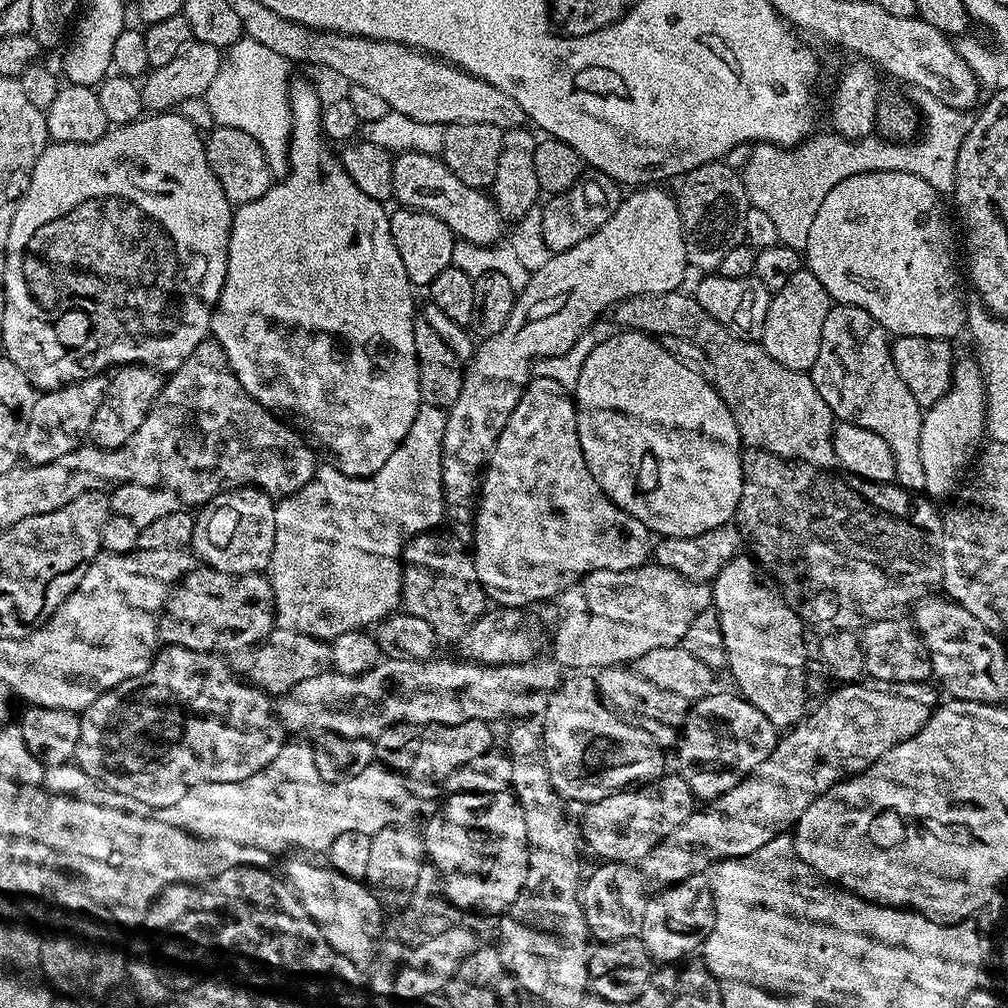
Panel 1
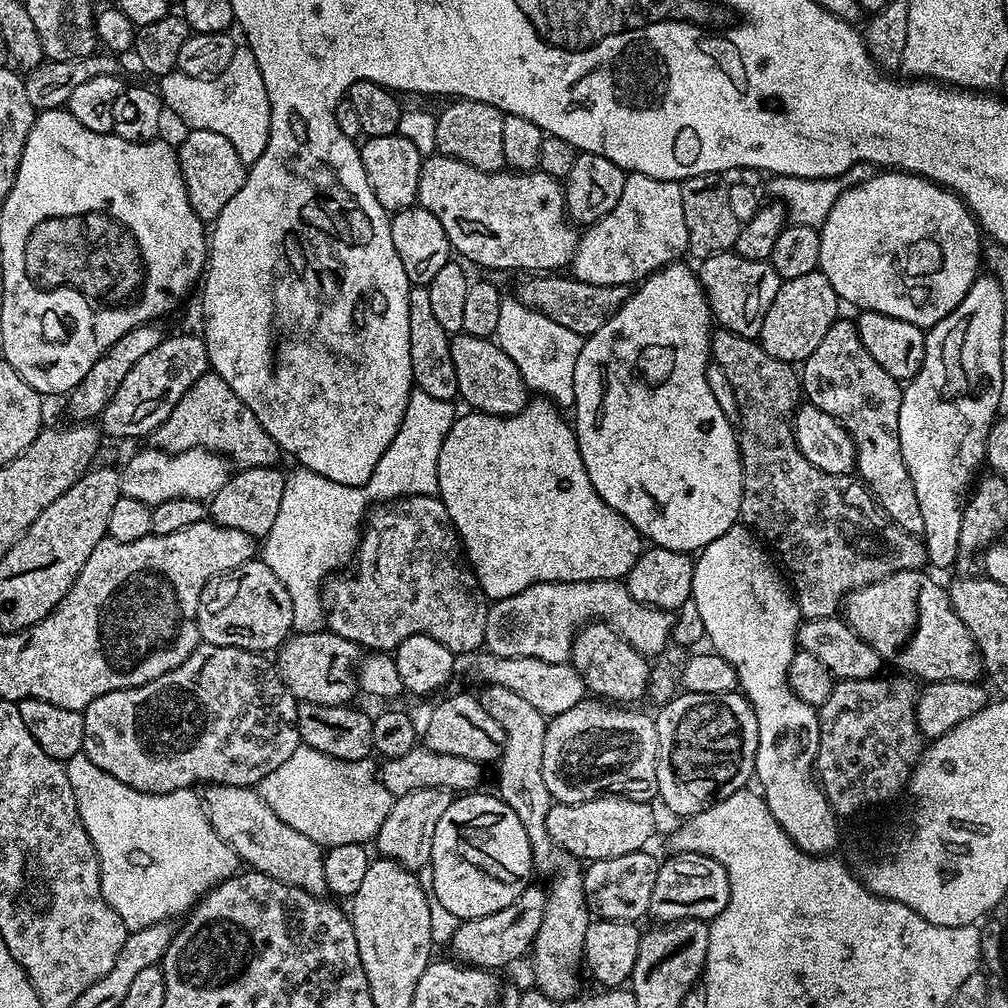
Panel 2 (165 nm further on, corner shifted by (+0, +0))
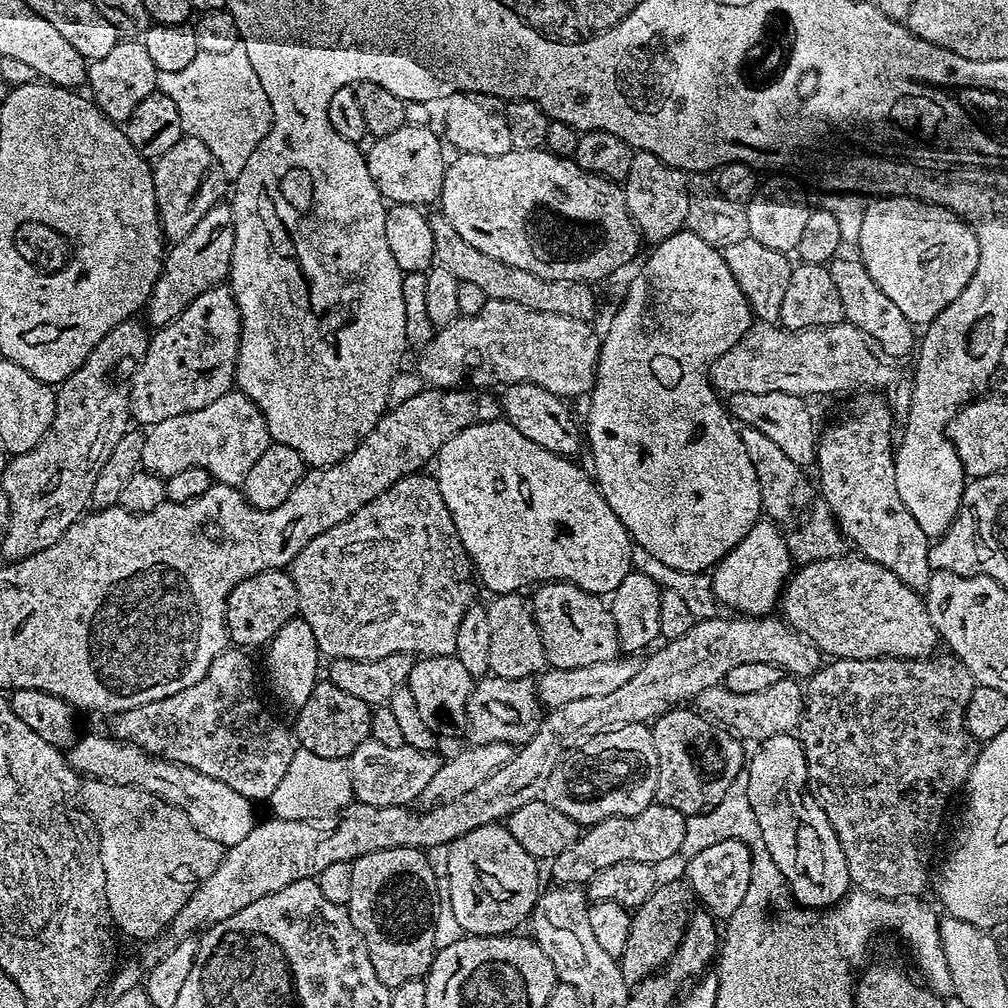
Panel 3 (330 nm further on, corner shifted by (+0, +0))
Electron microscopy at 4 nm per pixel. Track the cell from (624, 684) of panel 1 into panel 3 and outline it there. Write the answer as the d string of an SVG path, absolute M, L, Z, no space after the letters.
M563 582L545 583L540 590L536 608L534 604L534 619L544 647L544 659L551 667L590 666L594 662L615 660L621 655L612 609L599 600L601 597L597 593Z

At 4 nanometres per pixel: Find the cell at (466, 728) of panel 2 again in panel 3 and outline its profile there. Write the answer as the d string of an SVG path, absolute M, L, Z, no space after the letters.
M485 674L472 685L466 702L466 736L473 745L502 742L519 746L535 734L542 719L540 697L531 679L515 680Z

